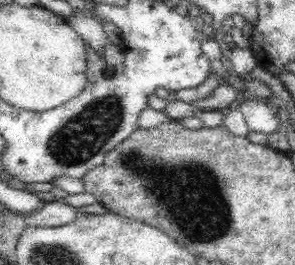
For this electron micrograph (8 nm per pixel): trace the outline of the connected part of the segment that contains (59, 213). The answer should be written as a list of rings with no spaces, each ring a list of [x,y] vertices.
[[[54,200],[43,203],[32,213],[23,214],[23,221],[29,226],[56,227],[73,222],[78,216],[77,208]]]

